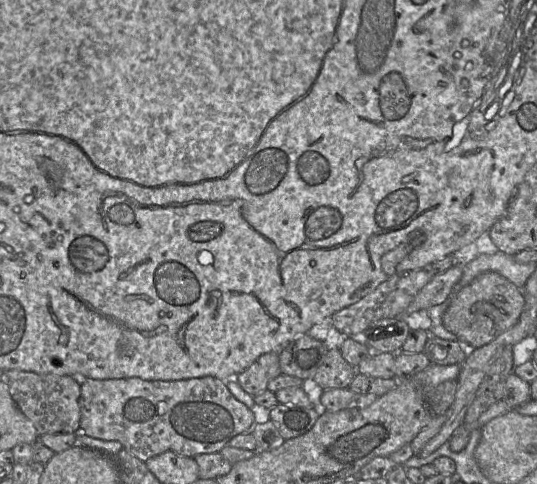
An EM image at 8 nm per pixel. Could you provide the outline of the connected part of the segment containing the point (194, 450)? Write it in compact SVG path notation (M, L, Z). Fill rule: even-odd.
M211 376L174 381L139 377L82 379L79 405L81 433L100 440L118 441L143 462L166 451L187 457L218 453L233 437L249 432L256 423L252 411L233 396L222 380Z

